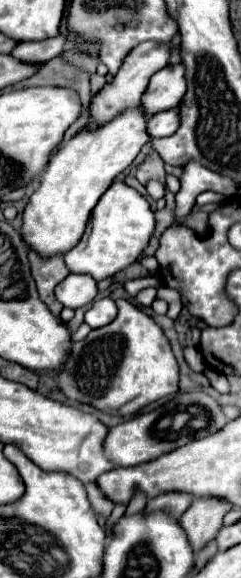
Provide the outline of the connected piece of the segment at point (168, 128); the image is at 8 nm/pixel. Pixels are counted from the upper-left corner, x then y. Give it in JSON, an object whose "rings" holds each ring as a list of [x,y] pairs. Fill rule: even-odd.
{"rings":[[[171,108],[171,110],[159,112],[153,118],[149,118],[147,134],[151,140],[161,138],[161,136],[171,136],[177,130],[177,126],[179,126],[179,116],[177,116],[177,110]]]}

